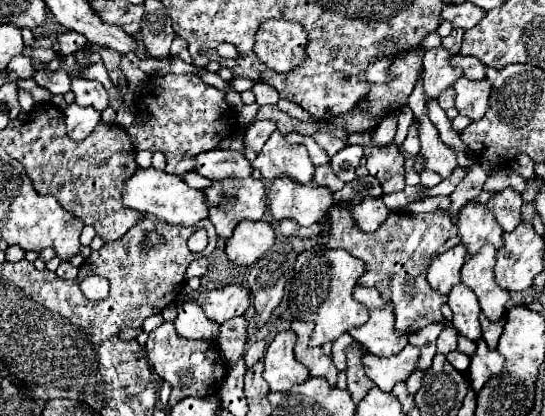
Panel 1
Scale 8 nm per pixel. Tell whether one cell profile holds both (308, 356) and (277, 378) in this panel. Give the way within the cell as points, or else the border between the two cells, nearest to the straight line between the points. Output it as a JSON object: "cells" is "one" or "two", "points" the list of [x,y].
{"cells":"two","points":[[291,330],[295,331],[295,333],[297,334],[296,345],[294,348],[294,356],[305,367],[307,367],[307,369],[309,370],[310,377]]}

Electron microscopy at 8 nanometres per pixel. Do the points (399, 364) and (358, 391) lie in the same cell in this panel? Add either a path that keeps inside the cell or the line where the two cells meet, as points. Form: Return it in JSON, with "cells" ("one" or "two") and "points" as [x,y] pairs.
{"cells":"two","points":[[364,351],[364,355],[361,357],[361,363],[363,364],[365,375],[369,377],[369,379],[371,379],[373,383],[375,383],[375,386]]}

